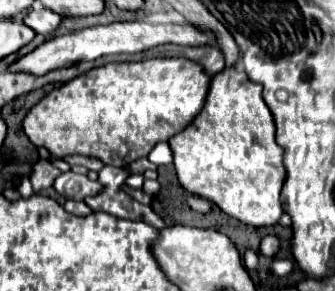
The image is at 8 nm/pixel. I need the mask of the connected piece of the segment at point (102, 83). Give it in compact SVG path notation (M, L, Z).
M188 58L110 62L46 94L26 114L22 126L30 142L44 146L52 156L84 154L126 168L196 118L208 96L208 82L204 68Z

